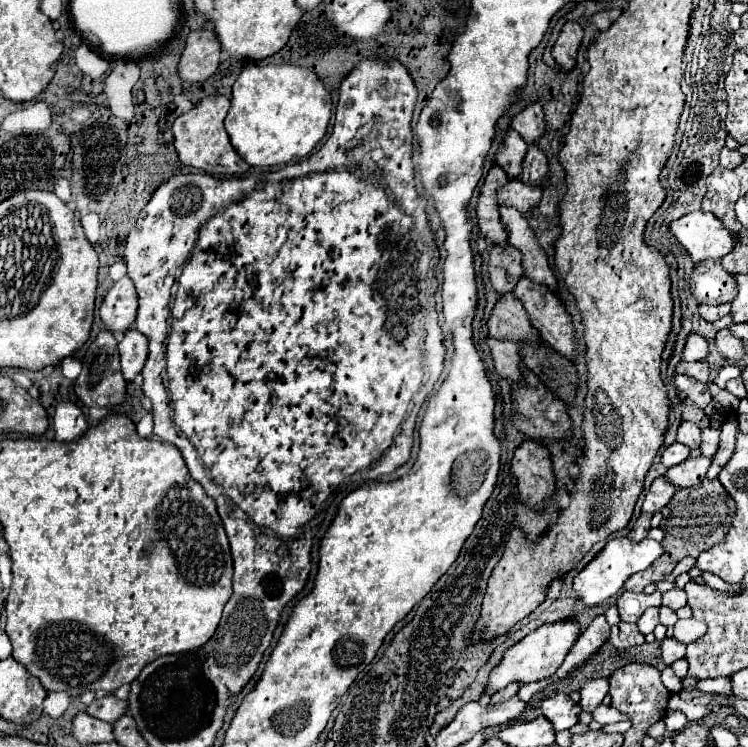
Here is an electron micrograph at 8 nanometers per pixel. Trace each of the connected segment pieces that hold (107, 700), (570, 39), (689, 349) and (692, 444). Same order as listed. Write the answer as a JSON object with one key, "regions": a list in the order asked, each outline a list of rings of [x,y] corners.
{"regions":[[[[104,695],[100,699],[94,699],[94,703],[86,709],[92,717],[98,717],[106,723],[116,723],[126,713],[128,701],[120,701],[114,695]]],[[[578,23],[564,25],[564,29],[552,49],[552,57],[560,65],[562,73],[568,73],[576,67],[576,55],[578,55],[578,47],[582,43],[582,37],[584,37],[584,31]]],[[[692,333],[686,341],[686,349],[684,349],[684,361],[702,361],[708,357],[708,341],[696,333]]],[[[684,421],[684,423],[680,425],[680,429],[678,429],[678,441],[684,443],[684,445],[688,445],[690,449],[698,449],[700,443],[702,443],[702,437],[700,437],[700,429],[698,429],[698,425]]]]}

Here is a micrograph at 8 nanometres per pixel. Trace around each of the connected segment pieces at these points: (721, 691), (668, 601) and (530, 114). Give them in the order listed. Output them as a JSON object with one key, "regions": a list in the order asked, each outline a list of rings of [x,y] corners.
{"regions":[[[[718,677],[718,679],[702,679],[698,685],[696,685],[698,691],[704,691],[704,693],[718,693],[718,695],[724,695],[724,697],[732,697],[732,687],[730,687],[730,677]]],[[[672,589],[672,591],[666,591],[664,593],[664,607],[670,607],[670,609],[680,609],[686,605],[686,593],[684,589]]],[[[538,103],[528,105],[522,113],[518,113],[512,121],[512,129],[516,133],[520,133],[520,137],[528,143],[528,145],[536,145],[540,141],[540,137],[546,131],[546,123],[544,123],[544,111]]]]}

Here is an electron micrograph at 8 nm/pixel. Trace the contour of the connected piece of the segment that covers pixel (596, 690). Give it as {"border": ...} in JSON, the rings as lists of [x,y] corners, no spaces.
{"border":[[[604,679],[588,681],[588,683],[582,687],[582,691],[580,691],[580,695],[582,695],[580,707],[582,707],[584,711],[592,713],[592,711],[602,703],[602,699],[606,697],[606,693],[608,693],[608,681],[604,681]]]}

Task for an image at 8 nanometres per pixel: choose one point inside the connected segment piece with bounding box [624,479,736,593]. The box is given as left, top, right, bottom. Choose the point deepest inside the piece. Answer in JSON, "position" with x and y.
{"position":[698,517]}

